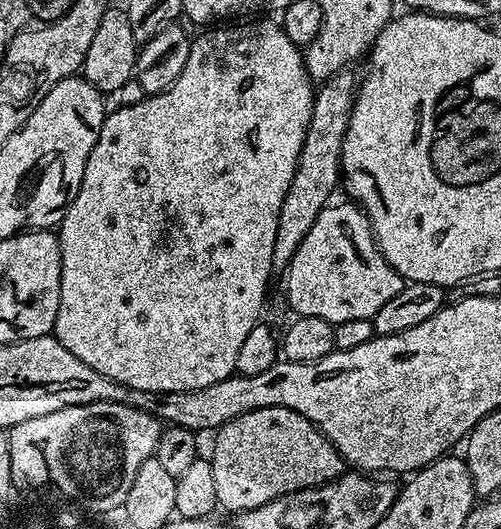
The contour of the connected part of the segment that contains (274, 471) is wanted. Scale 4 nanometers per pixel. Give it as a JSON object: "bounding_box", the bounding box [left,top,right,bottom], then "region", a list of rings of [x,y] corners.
{"bounding_box":[209,407,345,513],"region":[[[270,407],[257,409],[224,423],[214,432],[215,448],[209,452],[213,481],[217,488],[217,501],[222,510],[238,513],[257,509],[257,505],[265,505],[277,497],[287,495],[290,491],[300,491],[306,487],[318,487],[339,478],[344,474],[345,464],[339,451],[322,435],[319,428],[314,427],[308,419],[301,417],[293,409]]]}

